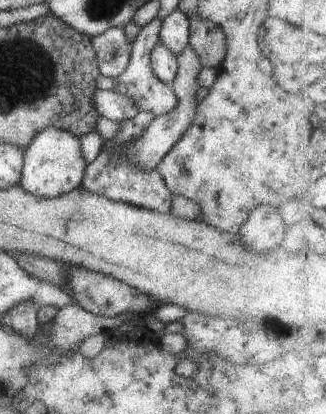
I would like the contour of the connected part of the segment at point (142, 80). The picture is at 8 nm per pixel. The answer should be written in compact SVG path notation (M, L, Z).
M155 16L150 22L140 27L137 37L131 45L130 58L127 65L122 69L120 74L117 74L113 78L114 84L111 89L115 93L128 97L139 112L151 112L154 116L167 113L176 104L176 97L171 91L170 86L159 81L153 75L150 66L151 50L155 47L155 44L159 43L158 33L160 25L161 20Z

